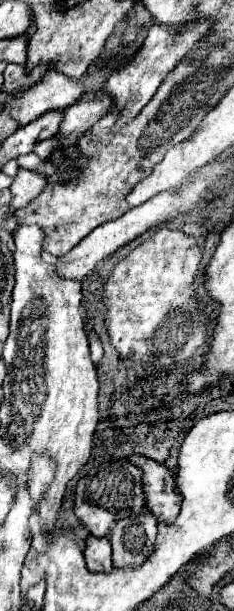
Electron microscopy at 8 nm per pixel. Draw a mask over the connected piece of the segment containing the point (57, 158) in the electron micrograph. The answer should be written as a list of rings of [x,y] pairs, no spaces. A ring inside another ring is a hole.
[[[77,145],[57,149],[49,159],[39,159],[35,153],[27,153],[17,157],[19,169],[29,169],[47,179],[47,185],[53,183],[69,183],[81,177],[81,167],[85,167],[89,157],[81,155]]]

